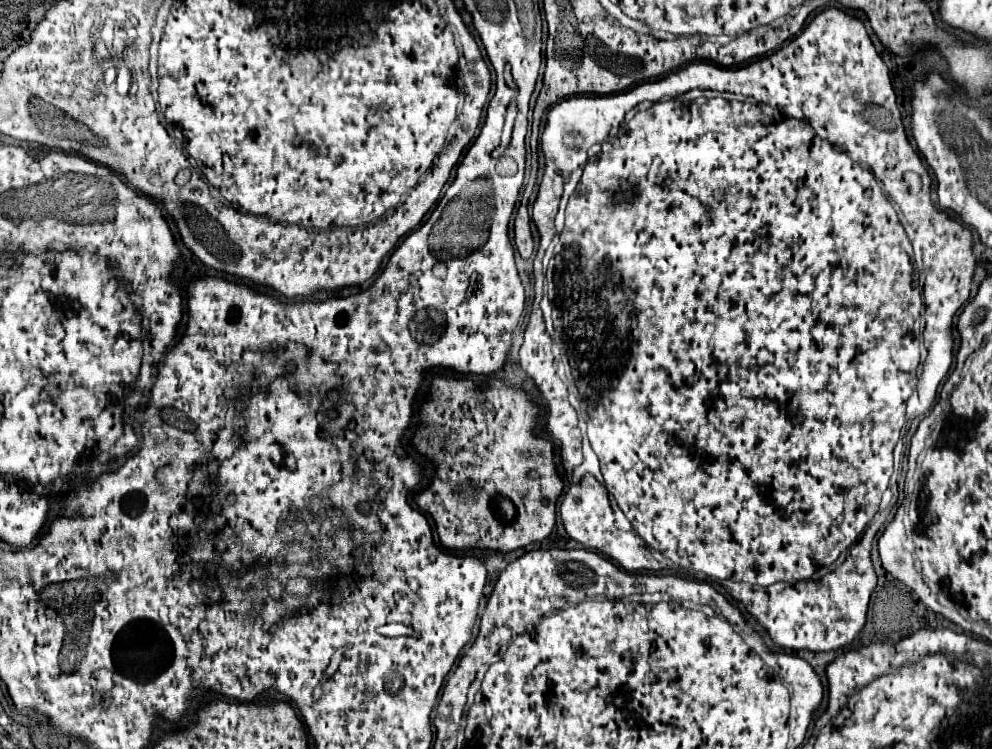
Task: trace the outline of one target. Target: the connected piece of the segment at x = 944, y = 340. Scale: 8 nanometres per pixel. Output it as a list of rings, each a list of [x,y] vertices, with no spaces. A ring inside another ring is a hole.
[[[837,7],[823,9],[797,37],[793,37],[787,45],[777,49],[771,57],[761,57],[745,67],[725,69],[709,61],[694,61],[688,65],[679,71],[669,73],[659,81],[637,85],[625,93],[605,95],[605,97],[575,95],[557,103],[549,111],[547,125],[541,133],[545,173],[531,213],[535,227],[541,235],[541,243],[539,243],[541,251],[545,251],[551,239],[555,237],[553,219],[557,215],[565,181],[579,165],[587,161],[587,149],[591,145],[603,143],[607,137],[609,139],[601,145],[599,153],[589,157],[583,177],[575,193],[569,197],[569,205],[565,211],[565,229],[559,235],[557,253],[555,257],[551,257],[547,265],[547,297],[551,303],[551,321],[553,321],[549,333],[545,329],[543,313],[539,307],[539,301],[543,297],[543,275],[541,271],[535,271],[533,311],[529,315],[525,341],[519,351],[519,365],[535,381],[545,403],[545,423],[541,427],[541,433],[561,443],[561,459],[565,469],[567,489],[563,491],[559,513],[570,539],[577,541],[586,549],[601,551],[613,561],[621,561],[621,567],[625,571],[663,569],[663,565],[655,557],[649,557],[649,547],[651,547],[659,551],[663,557],[681,565],[683,569],[701,571],[715,579],[733,579],[727,581],[729,593],[747,607],[747,611],[767,629],[767,633],[777,645],[785,649],[835,651],[853,643],[855,637],[861,633],[867,617],[869,597],[877,587],[878,578],[871,565],[871,548],[879,527],[885,521],[885,515],[873,523],[869,521],[877,513],[881,495],[887,489],[889,477],[893,473],[893,447],[901,435],[901,427],[905,425],[905,401],[908,399],[907,418],[913,419],[924,415],[933,406],[939,383],[943,381],[943,377],[951,367],[953,315],[969,299],[971,277],[975,267],[975,257],[971,255],[971,231],[955,219],[949,219],[947,213],[941,211],[929,197],[931,177],[925,165],[921,163],[917,151],[913,151],[913,147],[907,141],[901,113],[897,107],[897,97],[891,87],[889,69],[879,57],[879,53],[875,51],[863,21],[851,15],[849,11]],[[693,89],[741,93],[747,99],[753,99],[753,103],[729,101],[723,97],[721,99],[683,97],[687,91]],[[641,101],[655,103],[649,109],[639,111],[629,123],[619,127],[625,113]],[[871,105],[885,107],[885,117],[873,117],[871,109],[867,115],[867,107]],[[613,127],[617,127],[617,131],[609,135]],[[813,205],[829,205],[829,211],[819,211]],[[907,237],[913,249],[909,247]],[[919,272],[920,278],[923,277],[923,280],[925,278],[923,287],[925,309],[929,309],[929,313],[925,313],[925,345],[929,349],[929,355],[921,365],[917,383],[917,367],[919,367],[917,337],[919,337],[920,311],[923,307],[922,297],[915,283],[919,279]],[[559,351],[565,355],[565,362]],[[845,549],[849,551],[847,551],[847,559],[841,565],[837,565],[821,579],[810,579],[813,571],[837,561],[837,557]]]

